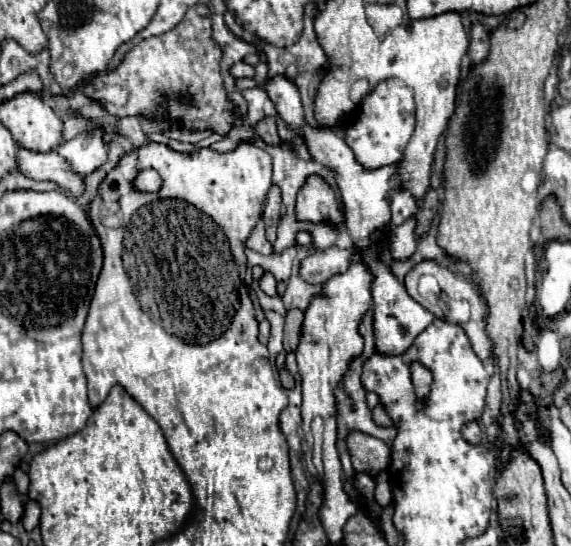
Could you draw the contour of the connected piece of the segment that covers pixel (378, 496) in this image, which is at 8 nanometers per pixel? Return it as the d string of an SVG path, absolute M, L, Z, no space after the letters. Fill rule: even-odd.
M381 471L376 478L377 485L374 492L374 501L384 508L392 502L392 492L390 484L388 484L388 474L386 471Z

